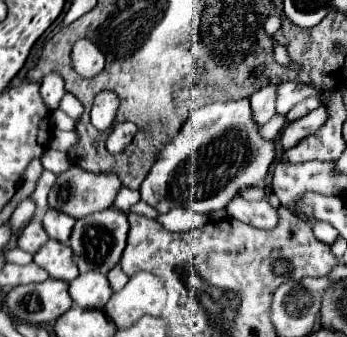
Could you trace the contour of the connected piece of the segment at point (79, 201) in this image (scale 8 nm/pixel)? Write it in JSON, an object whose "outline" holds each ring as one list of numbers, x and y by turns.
{"outline":[[73,165,57,177,55,187,49,193,49,205,75,219,89,213,103,211,113,205,121,181,111,175,95,175]]}

